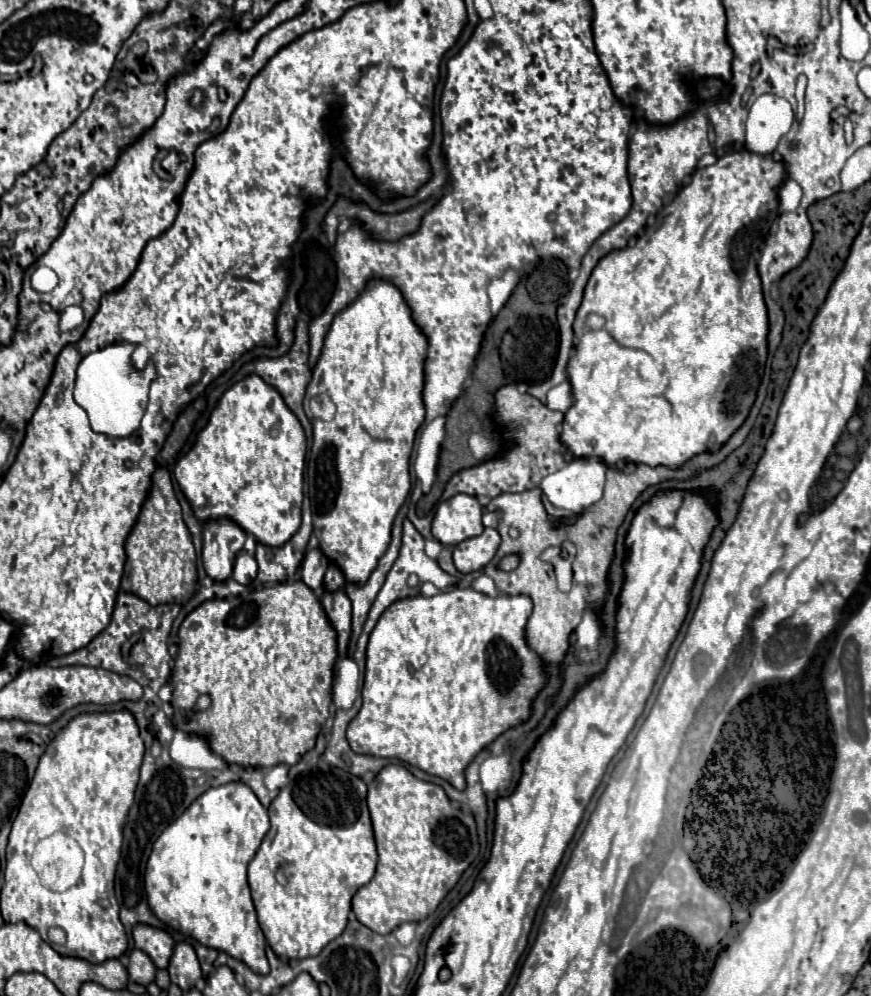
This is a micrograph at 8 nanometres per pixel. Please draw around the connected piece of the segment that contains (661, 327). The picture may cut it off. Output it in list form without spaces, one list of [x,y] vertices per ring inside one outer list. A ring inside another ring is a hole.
[[[729,150],[725,156],[719,156],[713,166],[695,170],[691,182],[675,194],[673,202],[665,206],[657,214],[657,222],[647,226],[643,234],[639,234],[633,246],[625,246],[621,250],[613,250],[599,260],[595,266],[587,286],[583,302],[577,310],[577,318],[573,324],[573,332],[577,336],[577,346],[573,356],[569,358],[569,382],[573,388],[575,402],[565,412],[561,444],[573,454],[573,458],[589,458],[595,456],[605,462],[605,466],[613,468],[617,462],[635,462],[647,466],[667,466],[679,468],[689,462],[693,456],[703,452],[717,452],[747,420],[753,402],[757,398],[757,390],[763,378],[765,362],[767,362],[767,334],[769,334],[769,318],[767,306],[761,290],[761,276],[757,270],[757,262],[753,250],[759,250],[763,236],[771,230],[773,220],[777,218],[777,186],[783,178],[783,164],[769,156],[757,156],[749,150]],[[589,316],[603,318],[601,328],[591,328],[587,324]]]

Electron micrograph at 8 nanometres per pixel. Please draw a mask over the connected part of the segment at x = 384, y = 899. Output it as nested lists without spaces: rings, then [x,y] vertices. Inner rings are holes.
[[[397,764],[385,766],[369,784],[367,806],[371,812],[379,862],[371,882],[359,888],[357,894],[353,896],[353,912],[357,920],[361,920],[361,924],[371,928],[373,932],[389,934],[403,922],[421,922],[435,912],[441,900],[459,882],[461,874],[477,858],[479,836],[477,836],[475,818],[455,808],[441,786],[417,780],[407,768]]]

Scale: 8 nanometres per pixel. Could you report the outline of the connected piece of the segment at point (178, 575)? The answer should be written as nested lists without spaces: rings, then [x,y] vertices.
[[[159,468],[153,474],[151,490],[141,506],[141,514],[133,530],[127,536],[125,552],[127,552],[125,580],[135,596],[141,596],[149,604],[157,606],[171,602],[183,604],[195,592],[197,584],[195,548],[191,542],[191,534],[187,534],[181,506],[177,502],[169,472],[165,468]]]

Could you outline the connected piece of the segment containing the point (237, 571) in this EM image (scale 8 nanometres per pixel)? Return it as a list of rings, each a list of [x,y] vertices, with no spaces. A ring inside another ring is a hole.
[[[241,550],[237,554],[237,558],[235,558],[231,578],[237,580],[239,584],[249,584],[251,580],[255,580],[255,576],[257,576],[257,560],[255,560],[255,556]]]

